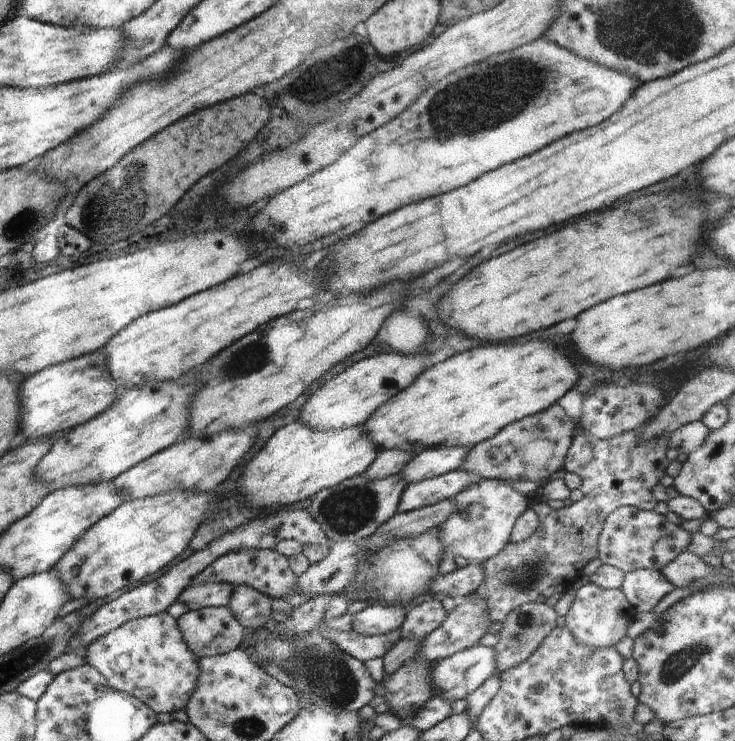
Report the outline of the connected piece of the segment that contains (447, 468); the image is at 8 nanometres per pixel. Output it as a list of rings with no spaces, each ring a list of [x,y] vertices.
[[[464,446],[424,448],[404,465],[400,474],[406,483],[415,483],[458,470],[469,450]]]

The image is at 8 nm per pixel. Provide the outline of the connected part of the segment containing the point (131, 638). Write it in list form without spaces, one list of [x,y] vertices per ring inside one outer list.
[[[166,612],[132,619],[121,624],[116,630],[91,642],[86,648],[84,657],[89,665],[100,672],[110,688],[135,696],[156,714],[160,714],[160,712],[171,714],[176,710],[185,709],[196,688],[199,658],[184,642],[177,620]]]

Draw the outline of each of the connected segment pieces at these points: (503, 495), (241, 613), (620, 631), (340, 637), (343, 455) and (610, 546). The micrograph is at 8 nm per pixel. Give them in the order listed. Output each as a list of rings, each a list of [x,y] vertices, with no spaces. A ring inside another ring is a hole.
[[[480,479],[459,492],[453,502],[456,510],[436,527],[443,552],[478,564],[496,556],[506,546],[516,519],[528,508],[527,496],[501,479]]]
[[[236,585],[233,588],[228,607],[235,614],[234,618],[247,630],[254,631],[272,624],[272,598],[246,585]]]
[[[591,582],[576,591],[576,597],[565,615],[565,626],[581,645],[592,648],[614,647],[626,636],[626,627],[631,623],[634,612],[621,589],[600,588]]]
[[[320,629],[318,632],[339,646],[346,654],[363,663],[378,656],[383,657],[385,652],[401,638],[399,630],[383,635],[361,635],[354,630],[346,632],[334,629]]]
[[[298,421],[279,428],[255,454],[244,463],[238,478],[238,490],[245,502],[261,510],[292,506],[312,498],[319,490],[329,489],[343,480],[362,475],[377,457],[379,448],[369,438],[363,426],[319,431]]]
[[[621,506],[604,521],[597,540],[597,556],[604,565],[612,565],[623,573],[638,569],[660,571],[678,554],[687,550],[691,536],[682,527],[669,522],[655,510],[645,511],[636,507]]]

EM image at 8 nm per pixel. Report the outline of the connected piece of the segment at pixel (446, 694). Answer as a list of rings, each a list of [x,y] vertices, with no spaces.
[[[474,645],[473,647],[455,652],[431,666],[431,686],[437,691],[436,696],[451,703],[467,698],[488,678],[496,673],[495,652],[492,647]]]

